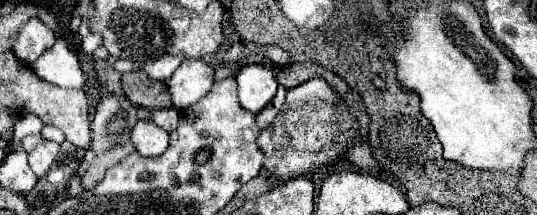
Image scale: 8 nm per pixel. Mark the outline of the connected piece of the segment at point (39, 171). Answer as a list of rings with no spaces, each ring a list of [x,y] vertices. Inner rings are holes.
[[[43,140],[33,152],[29,152],[29,166],[31,166],[31,170],[35,172],[37,178],[47,174],[49,166],[53,164],[57,154],[59,154],[59,144],[47,142],[47,140]]]

